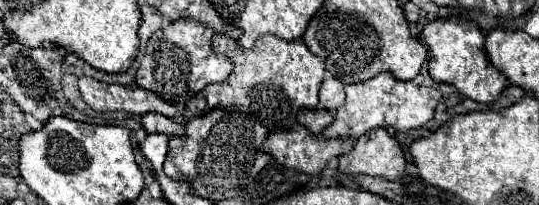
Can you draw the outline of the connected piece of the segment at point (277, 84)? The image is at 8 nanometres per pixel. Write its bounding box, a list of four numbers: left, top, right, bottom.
[204,33,324,133]

